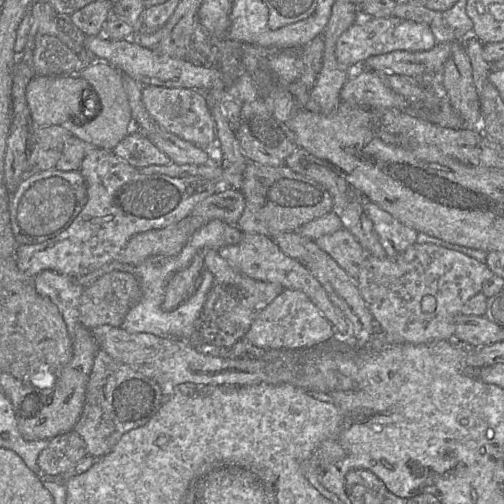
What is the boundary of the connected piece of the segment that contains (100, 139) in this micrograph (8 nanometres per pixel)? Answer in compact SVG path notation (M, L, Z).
M96 60L79 72L96 91L100 110L96 116L83 124L70 122L65 129L76 138L106 150L114 149L134 126L128 96L123 85L123 73L104 61Z

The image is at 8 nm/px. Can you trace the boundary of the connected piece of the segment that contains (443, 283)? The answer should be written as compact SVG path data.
M415 243L406 251L383 259L367 255L356 279L358 291L372 315L375 328L392 344L427 344L453 340L457 318L462 307L481 292L483 284L492 276L485 262L459 251L430 243Z

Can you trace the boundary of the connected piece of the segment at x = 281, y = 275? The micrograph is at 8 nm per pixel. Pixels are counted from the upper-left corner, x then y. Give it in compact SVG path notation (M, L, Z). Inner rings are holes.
M242 233L238 244L222 247L217 252L234 270L248 278L280 284L284 289L298 290L305 293L333 325L337 332L337 341L346 341L354 345L354 334L350 323L341 310L329 299L327 292L320 282L300 263L285 255L272 238L261 234Z

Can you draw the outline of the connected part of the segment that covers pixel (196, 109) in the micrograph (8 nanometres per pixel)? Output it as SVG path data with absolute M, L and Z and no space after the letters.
M144 86L142 102L150 116L166 131L203 150L211 150L215 158L217 147L215 125L202 91L190 88Z

